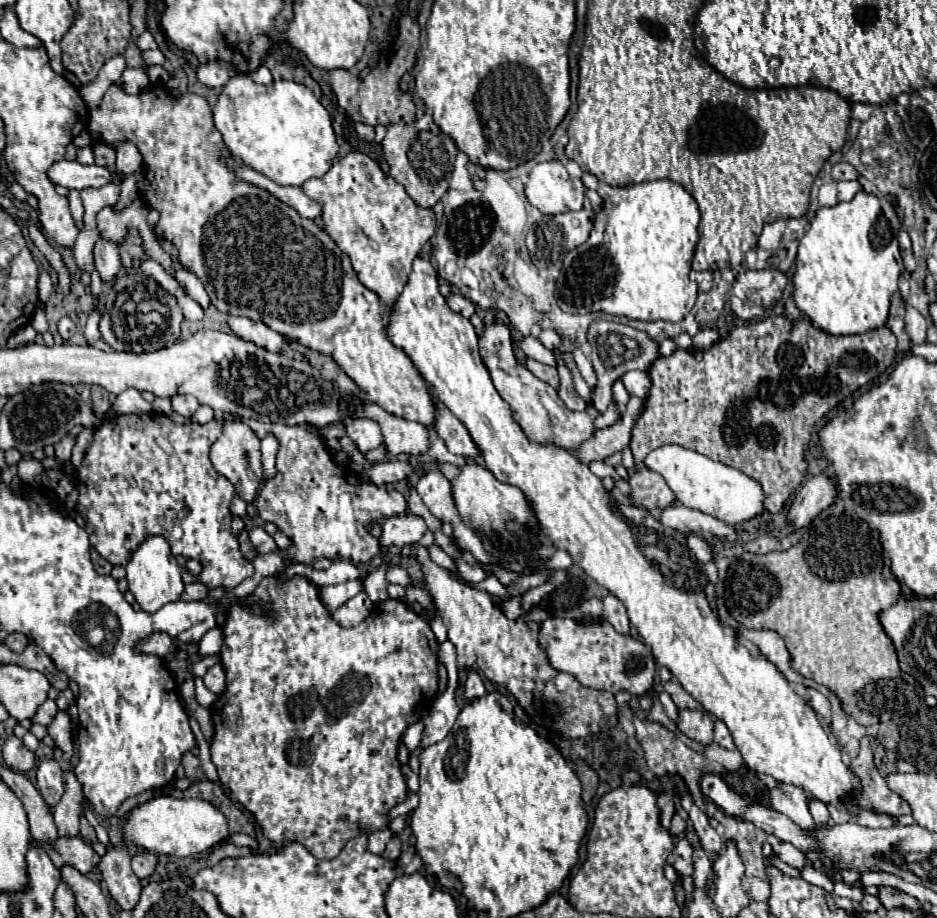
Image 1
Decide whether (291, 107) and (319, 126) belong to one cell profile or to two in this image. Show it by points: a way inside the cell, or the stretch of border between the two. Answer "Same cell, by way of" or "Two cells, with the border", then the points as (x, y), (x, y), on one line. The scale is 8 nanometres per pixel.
Same cell, by way of (302, 123)

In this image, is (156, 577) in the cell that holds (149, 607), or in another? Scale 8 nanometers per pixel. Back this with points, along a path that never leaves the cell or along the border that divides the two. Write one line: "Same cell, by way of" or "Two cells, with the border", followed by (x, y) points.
Same cell, by way of (156, 602)

